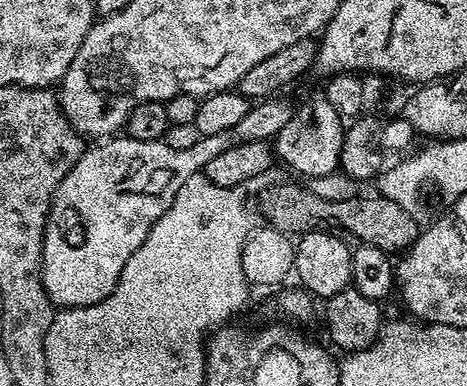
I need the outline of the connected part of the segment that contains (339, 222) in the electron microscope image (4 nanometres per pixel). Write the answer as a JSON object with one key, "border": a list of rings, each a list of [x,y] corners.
{"border":[[[284,183],[273,186],[263,192],[264,200],[260,211],[264,214],[263,222],[278,229],[283,235],[299,237],[307,231],[325,231],[338,237],[344,243],[365,247],[374,245],[389,253],[403,253],[422,230],[417,216],[406,213],[402,205],[394,205],[385,195],[371,193],[360,195],[357,199],[327,199],[308,187],[299,187],[296,183]]]}

